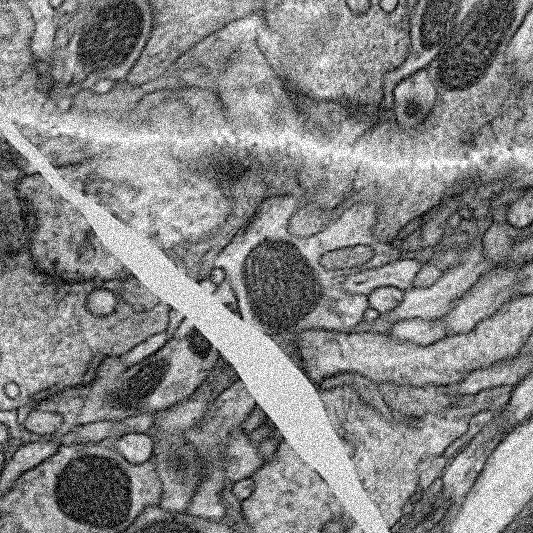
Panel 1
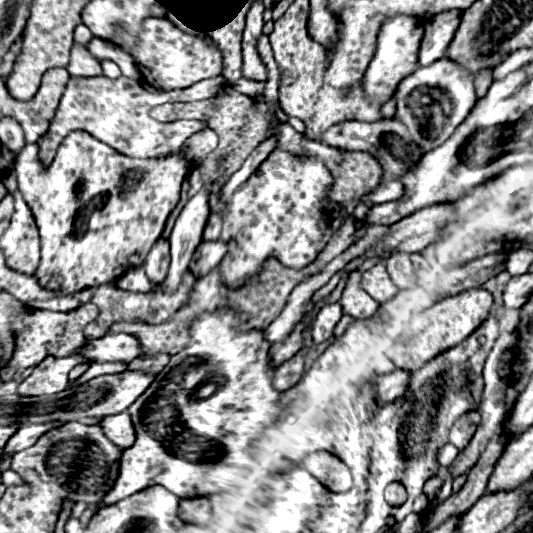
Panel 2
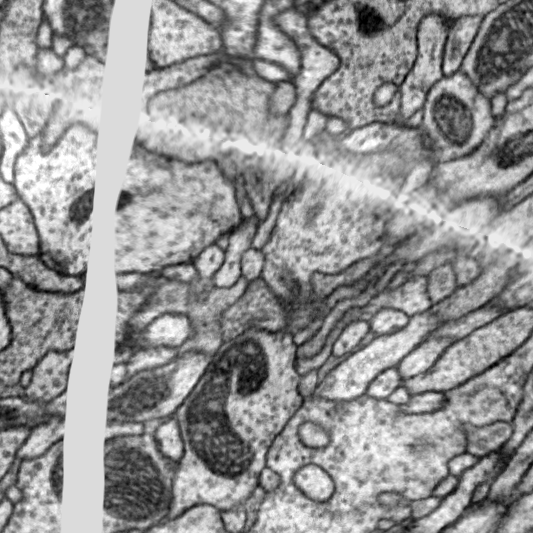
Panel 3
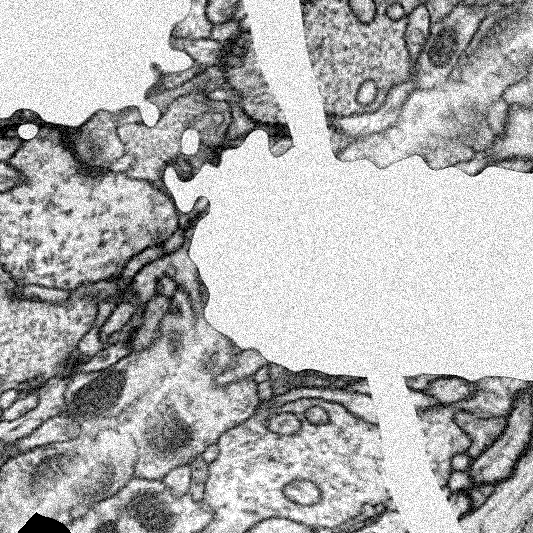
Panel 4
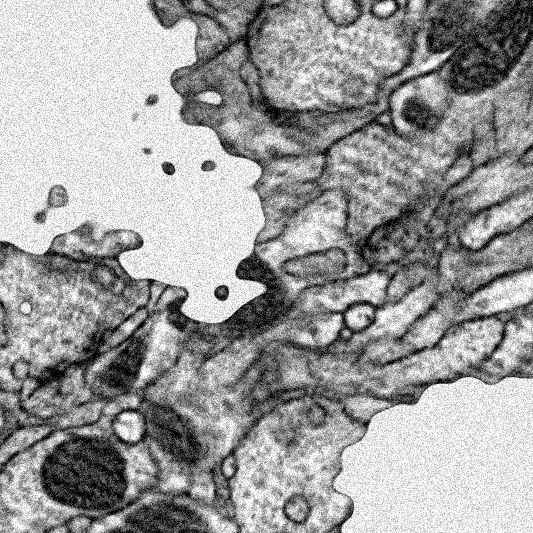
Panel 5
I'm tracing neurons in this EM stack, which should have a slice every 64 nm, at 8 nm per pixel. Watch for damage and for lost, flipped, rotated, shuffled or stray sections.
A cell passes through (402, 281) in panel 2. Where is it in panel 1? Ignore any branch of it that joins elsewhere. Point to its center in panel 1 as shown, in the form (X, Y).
(428, 275)

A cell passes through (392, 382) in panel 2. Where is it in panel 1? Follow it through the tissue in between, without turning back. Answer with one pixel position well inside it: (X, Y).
(503, 373)

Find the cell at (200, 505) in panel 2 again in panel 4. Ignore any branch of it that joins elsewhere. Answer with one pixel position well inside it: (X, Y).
(178, 479)

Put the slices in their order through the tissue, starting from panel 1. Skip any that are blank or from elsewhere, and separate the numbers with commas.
1, 5, 4, 3, 2

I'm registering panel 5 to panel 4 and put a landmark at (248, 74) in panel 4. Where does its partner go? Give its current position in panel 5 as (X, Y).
(269, 52)

